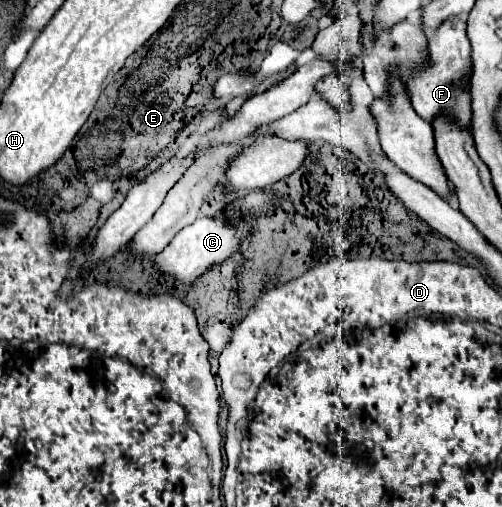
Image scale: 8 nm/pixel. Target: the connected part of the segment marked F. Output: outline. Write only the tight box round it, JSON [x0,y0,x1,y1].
[409,18,473,130]

